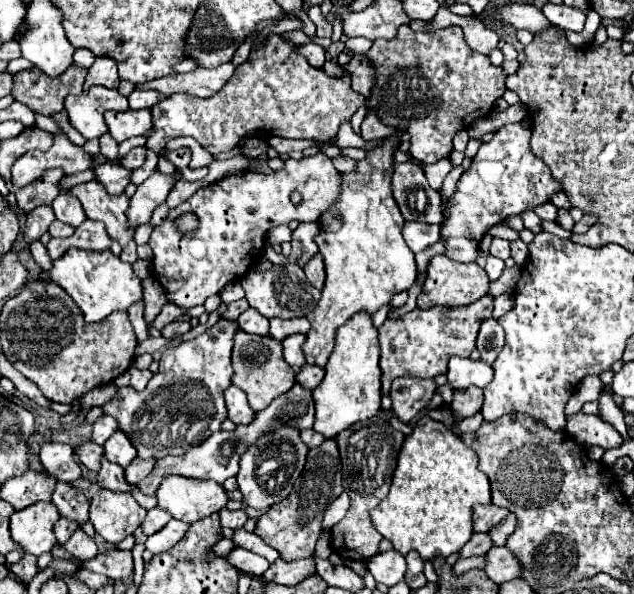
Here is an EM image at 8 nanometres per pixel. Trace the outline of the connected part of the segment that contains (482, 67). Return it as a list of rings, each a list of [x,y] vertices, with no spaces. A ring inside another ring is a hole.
[[[409,25],[399,27],[393,39],[375,39],[373,47],[367,53],[373,69],[375,69],[375,85],[369,95],[367,109],[377,113],[379,121],[391,125],[395,129],[407,131],[411,135],[411,157],[423,163],[435,163],[443,157],[449,157],[453,151],[451,139],[459,129],[469,127],[473,121],[491,113],[495,99],[499,99],[505,91],[505,73],[501,67],[491,65],[489,57],[473,51],[465,39],[463,31],[457,25],[447,29],[439,29],[433,33],[415,33]]]

